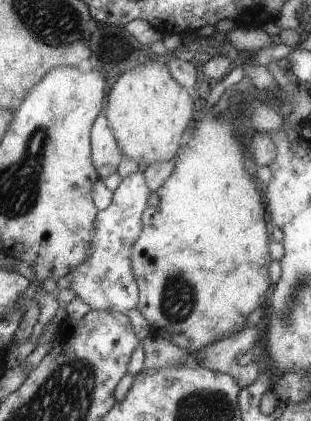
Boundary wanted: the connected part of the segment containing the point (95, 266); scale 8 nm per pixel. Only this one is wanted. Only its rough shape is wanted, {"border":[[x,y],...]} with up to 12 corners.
{"border":[[122,178],[97,212],[92,252],[66,297],[126,314],[140,293],[131,252],[149,194]]}

